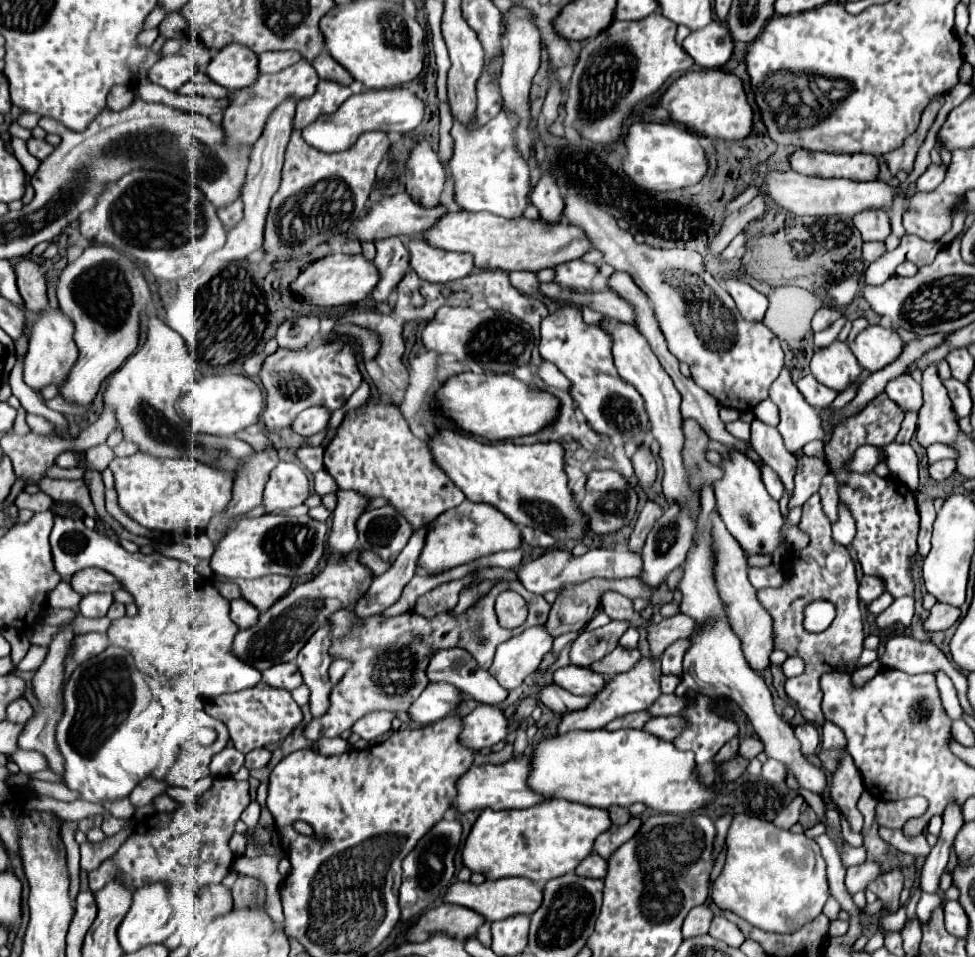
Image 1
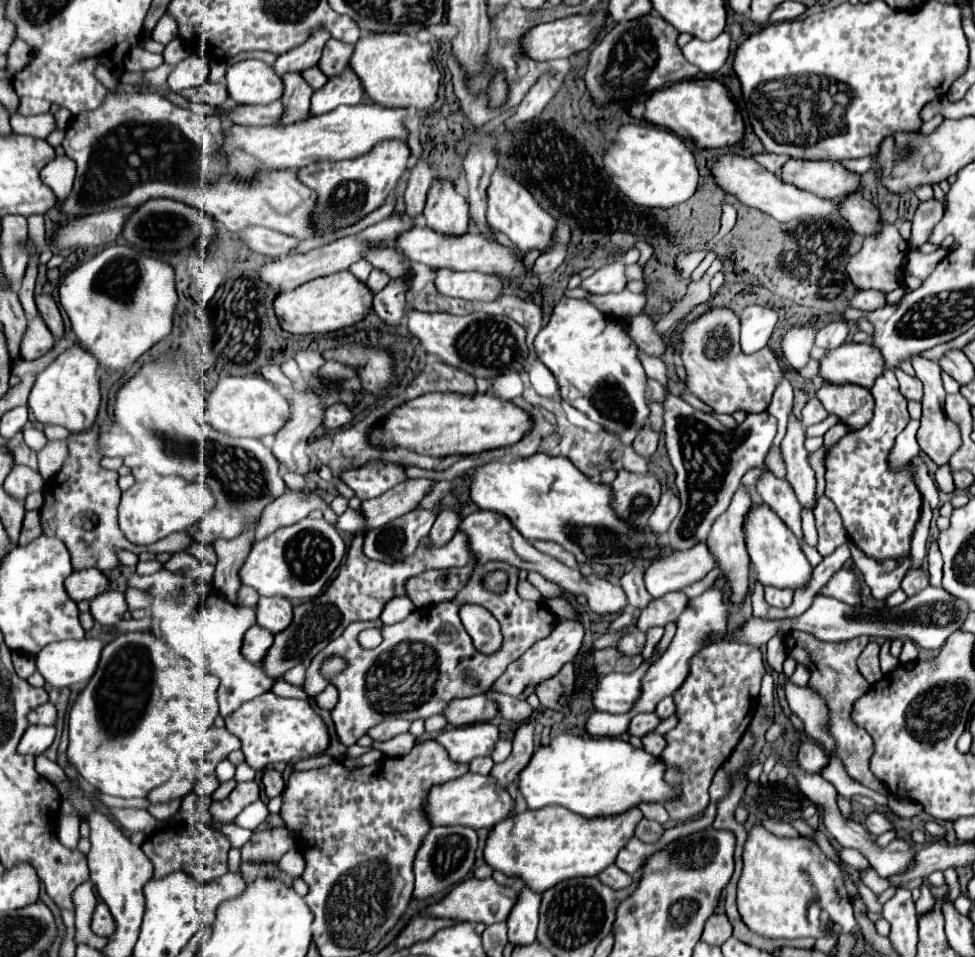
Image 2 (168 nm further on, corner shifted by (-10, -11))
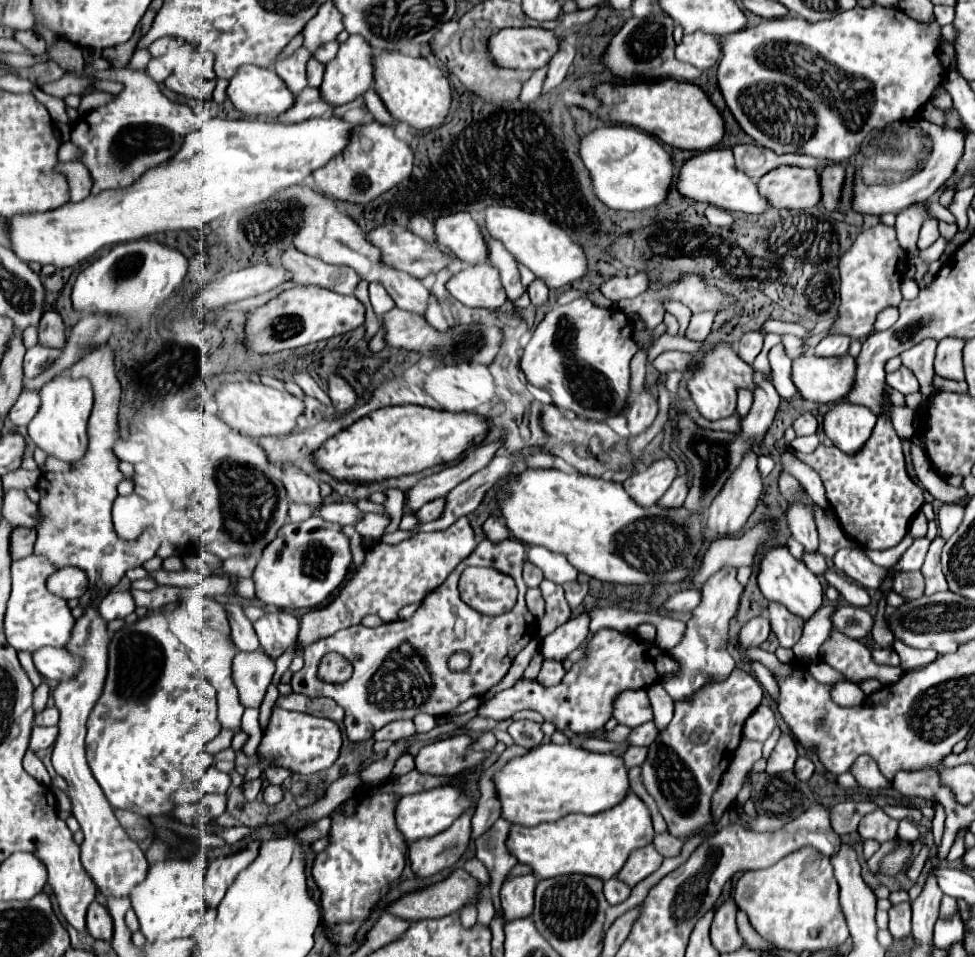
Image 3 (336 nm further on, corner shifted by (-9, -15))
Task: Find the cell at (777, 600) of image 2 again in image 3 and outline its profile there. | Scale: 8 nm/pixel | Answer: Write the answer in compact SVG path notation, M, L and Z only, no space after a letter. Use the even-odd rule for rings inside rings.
M768 603L768 619L782 647L794 647L802 635L804 621L780 603Z

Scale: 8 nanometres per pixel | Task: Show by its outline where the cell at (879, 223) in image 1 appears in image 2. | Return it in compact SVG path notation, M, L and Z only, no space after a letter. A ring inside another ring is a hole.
M853 191L849 197L843 197L843 207L839 207L839 213L859 235L871 235L881 225L879 209L873 207L867 199L863 199L859 191Z

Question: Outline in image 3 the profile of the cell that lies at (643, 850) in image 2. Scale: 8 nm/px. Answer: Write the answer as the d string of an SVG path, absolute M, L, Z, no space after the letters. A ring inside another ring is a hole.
M652 845L640 847L640 849L636 849L636 851L630 853L628 861L624 863L624 867L618 873L618 879L622 879L626 885L634 887L644 877L648 877L650 873L654 873L660 867L662 859L664 857L658 855L658 851L654 851Z

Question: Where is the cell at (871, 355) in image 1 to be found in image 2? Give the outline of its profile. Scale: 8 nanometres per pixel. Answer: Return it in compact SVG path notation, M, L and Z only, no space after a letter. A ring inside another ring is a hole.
M845 343L819 359L819 375L831 385L861 385L871 389L883 373L883 357L871 343Z

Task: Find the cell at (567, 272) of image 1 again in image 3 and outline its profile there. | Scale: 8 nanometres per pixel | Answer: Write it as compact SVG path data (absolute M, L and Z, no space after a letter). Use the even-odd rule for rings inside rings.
M636 273L634 277L612 277L612 279L604 281L598 289L610 301L632 299L648 289L648 277L646 277L646 273Z

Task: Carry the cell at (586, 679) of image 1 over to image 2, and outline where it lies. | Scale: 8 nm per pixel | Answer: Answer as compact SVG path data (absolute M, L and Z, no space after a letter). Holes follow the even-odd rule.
M643 661L631 673L609 673L599 679L593 691L593 703L597 711L607 713L627 713L639 695L641 679L647 673L649 661Z

